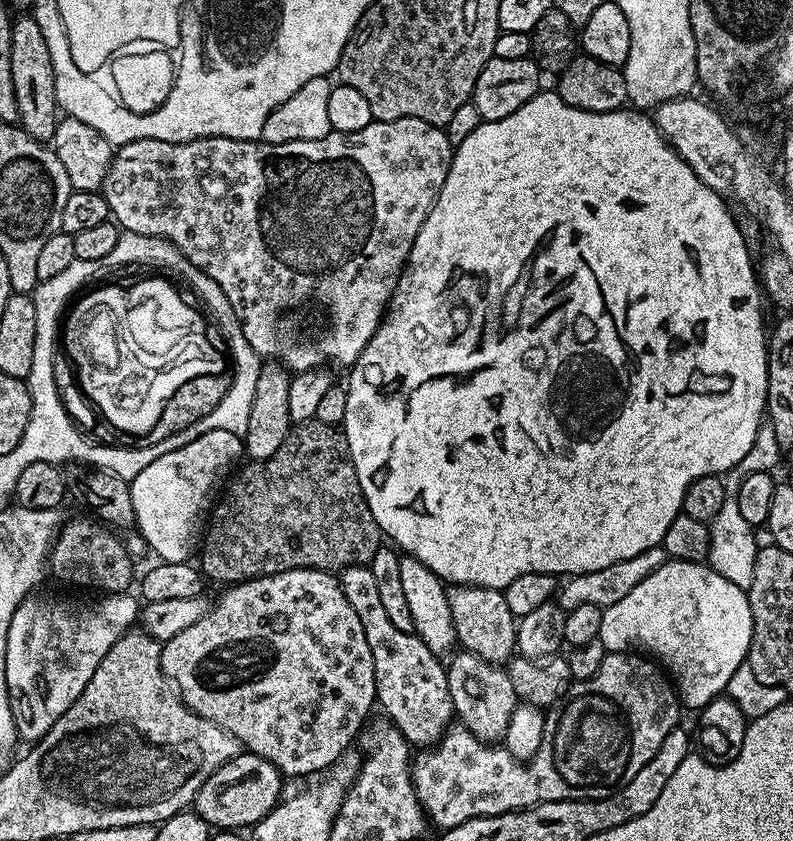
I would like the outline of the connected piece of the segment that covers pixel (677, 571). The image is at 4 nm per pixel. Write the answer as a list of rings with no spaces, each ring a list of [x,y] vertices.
[[[668,558],[626,598],[604,609],[598,639],[608,652],[639,650],[664,663],[683,707],[699,710],[727,689],[738,666],[747,661],[751,637],[752,615],[745,589],[722,578],[707,563]]]

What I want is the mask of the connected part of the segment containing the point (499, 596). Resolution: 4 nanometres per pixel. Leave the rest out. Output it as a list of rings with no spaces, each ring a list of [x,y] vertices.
[[[453,584],[447,589],[447,594],[450,618],[454,620],[459,647],[497,666],[511,660],[516,652],[518,617],[510,614],[510,606],[506,606],[503,591],[499,588]]]

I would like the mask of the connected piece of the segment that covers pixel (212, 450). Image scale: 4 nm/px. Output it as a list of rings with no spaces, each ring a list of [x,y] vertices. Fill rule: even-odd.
[[[210,430],[210,434],[202,434],[202,438],[194,438],[194,442],[186,442],[186,446],[162,454],[162,458],[150,462],[142,474],[130,481],[135,527],[140,528],[141,538],[160,555],[157,557],[161,561],[193,559],[198,548],[198,533],[213,499],[212,487],[227,474],[236,459],[241,459],[243,450],[243,439],[230,434],[230,430]]]

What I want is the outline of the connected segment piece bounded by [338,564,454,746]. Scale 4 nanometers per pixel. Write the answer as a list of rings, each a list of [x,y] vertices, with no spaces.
[[[355,564],[343,569],[338,579],[342,594],[346,594],[346,602],[354,606],[354,614],[358,614],[362,630],[366,630],[366,643],[374,658],[376,699],[379,707],[384,707],[385,714],[392,719],[389,721],[403,734],[409,745],[435,744],[454,720],[448,673],[441,657],[429,650],[426,642],[416,637],[415,632],[403,632],[398,630],[398,626],[394,626],[394,622],[390,622],[386,609],[382,607],[382,597],[378,594],[378,585],[371,567]]]

